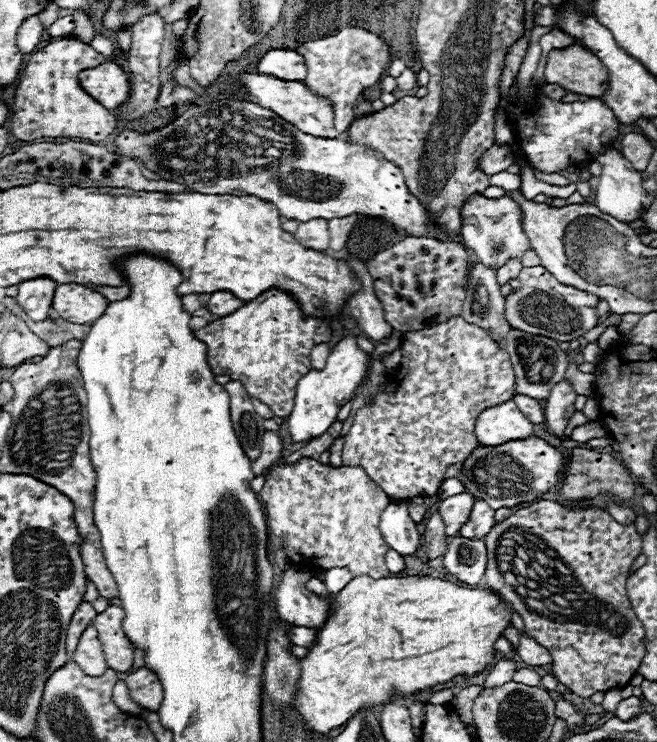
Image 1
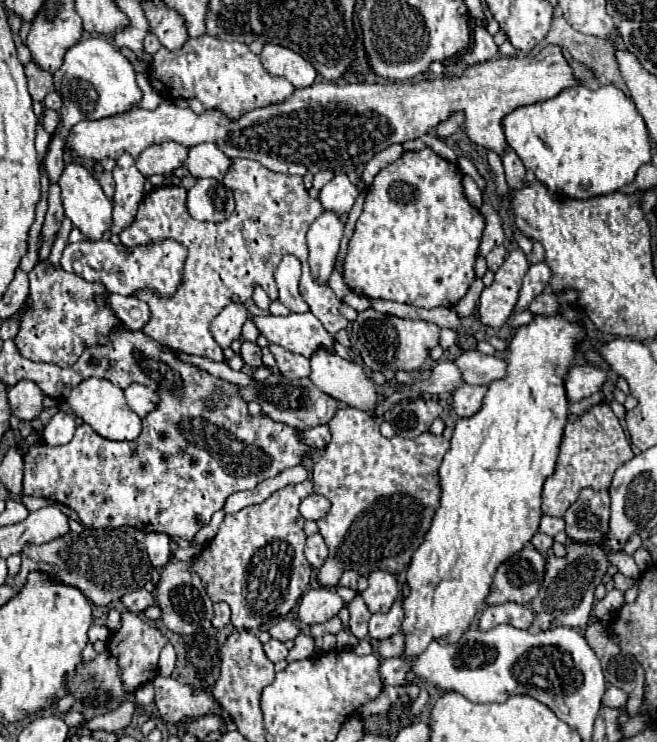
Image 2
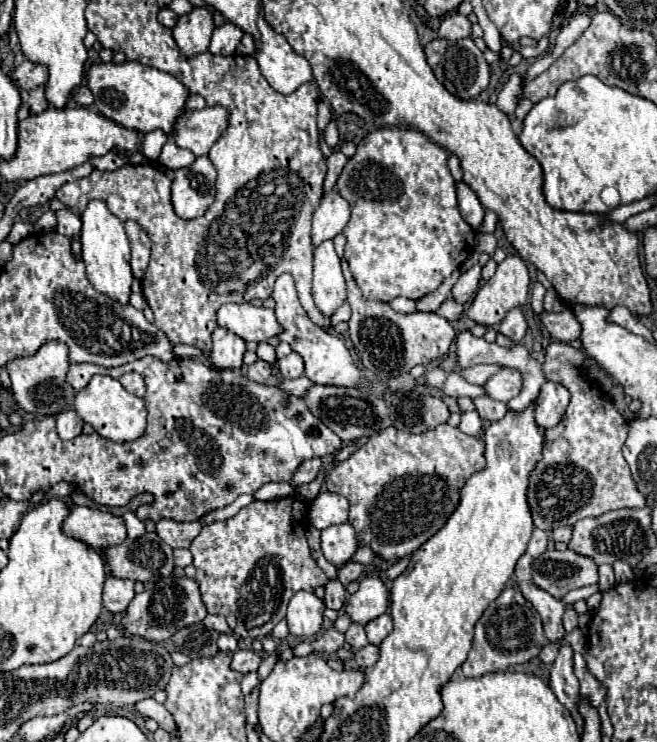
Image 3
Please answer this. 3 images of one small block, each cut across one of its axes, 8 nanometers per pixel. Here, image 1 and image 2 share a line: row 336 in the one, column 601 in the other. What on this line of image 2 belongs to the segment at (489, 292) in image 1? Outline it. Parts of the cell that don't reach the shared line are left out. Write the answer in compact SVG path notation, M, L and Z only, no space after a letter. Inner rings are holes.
M582 490L580 498L566 510L566 534L572 542L604 546L608 536L610 498L606 490Z

